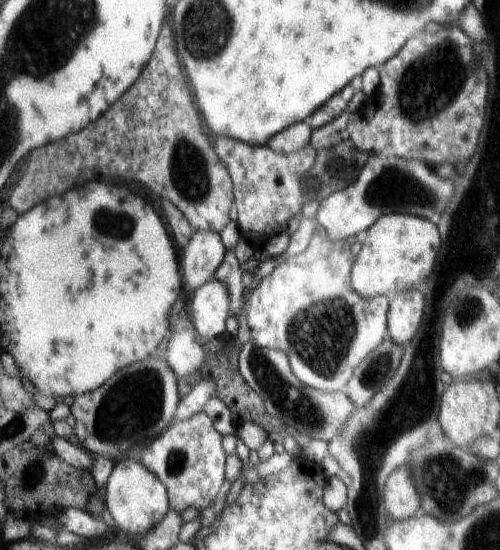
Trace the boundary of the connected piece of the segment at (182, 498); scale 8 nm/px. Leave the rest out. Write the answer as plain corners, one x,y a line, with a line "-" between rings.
204,411
188,420
175,420
141,454
140,462
153,472
166,487
170,509
179,513
194,507
199,511
213,506
220,486
225,481
227,454
222,448
222,436
216,430
211,416

